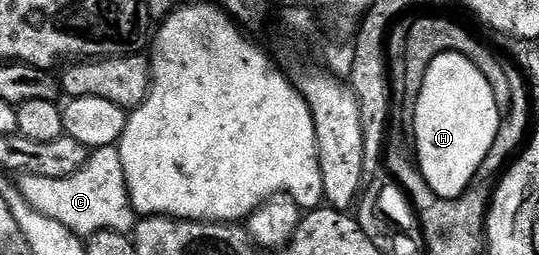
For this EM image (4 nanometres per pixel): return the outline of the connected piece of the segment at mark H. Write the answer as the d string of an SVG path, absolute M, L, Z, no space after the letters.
M444 49L426 69L422 89L414 99L415 109L416 120L411 120L410 127L414 132L414 146L422 177L438 197L461 198L473 186L472 178L479 173L480 167L482 171L487 164L488 154L500 131L502 108L492 84L465 55Z

